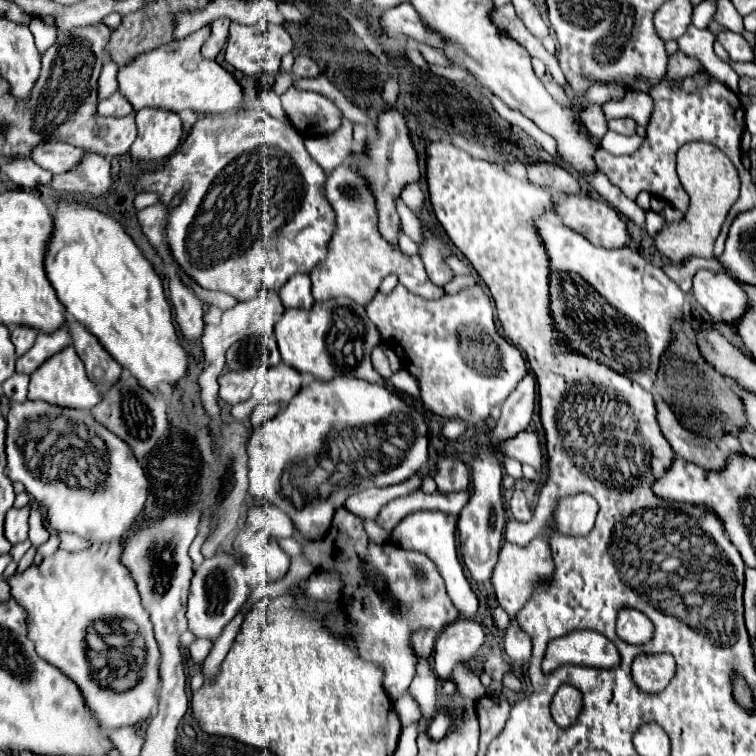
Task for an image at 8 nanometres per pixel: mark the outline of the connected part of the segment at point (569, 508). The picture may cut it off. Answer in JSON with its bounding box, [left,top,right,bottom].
[552,493,598,535]

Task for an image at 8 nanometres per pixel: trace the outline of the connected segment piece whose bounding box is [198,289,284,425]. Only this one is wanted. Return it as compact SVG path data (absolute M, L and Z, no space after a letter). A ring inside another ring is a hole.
M262 289L254 299L242 301L236 307L224 311L224 315L220 317L218 323L210 323L204 327L204 335L202 335L202 347L204 347L204 373L200 375L198 383L202 389L202 401L204 407L208 411L208 415L212 417L212 425L218 425L218 415L220 415L220 407L218 407L218 375L224 371L226 365L226 349L236 343L238 339L245 339L248 335L266 335L272 337L274 335L274 325L280 319L280 313L284 313L284 305L280 301L278 293L272 293L272 289Z

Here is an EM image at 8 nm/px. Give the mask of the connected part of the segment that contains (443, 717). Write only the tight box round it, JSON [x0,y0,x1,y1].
[426,713,450,741]

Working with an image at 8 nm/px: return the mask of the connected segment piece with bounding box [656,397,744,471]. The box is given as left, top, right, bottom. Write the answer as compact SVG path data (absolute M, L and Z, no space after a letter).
M660 397L656 399L656 407L658 407L658 421L662 427L662 433L670 441L678 457L684 457L708 471L720 471L728 463L728 457L744 455L744 449L734 435L724 433L716 439L694 435L676 421L674 413Z

